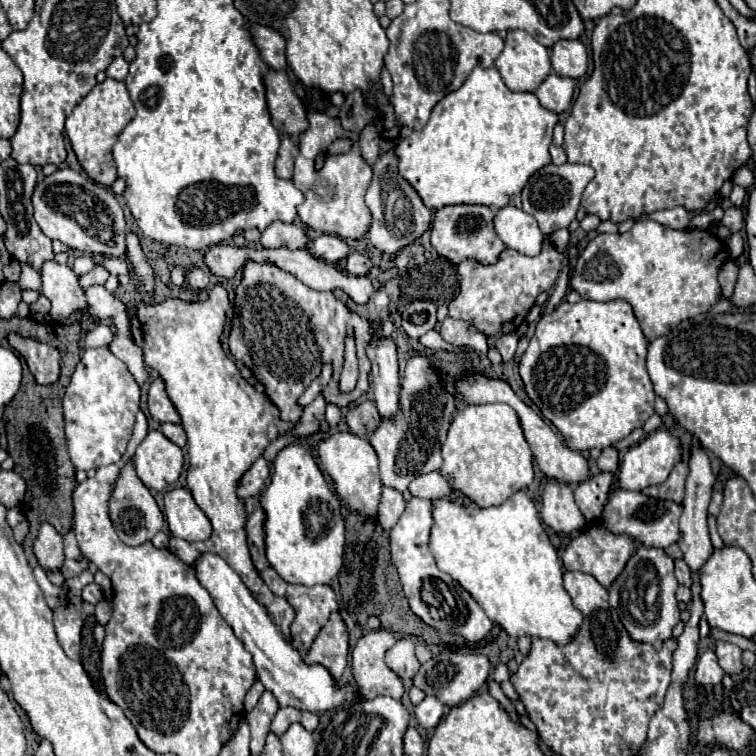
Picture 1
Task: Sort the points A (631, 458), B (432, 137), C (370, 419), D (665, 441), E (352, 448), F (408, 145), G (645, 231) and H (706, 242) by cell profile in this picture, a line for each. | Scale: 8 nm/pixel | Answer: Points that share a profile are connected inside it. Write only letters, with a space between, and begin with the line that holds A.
A D
B F
C
E
G H

